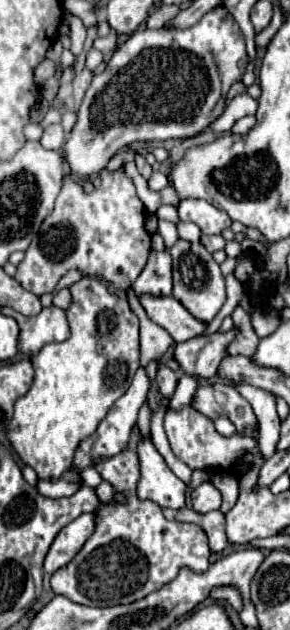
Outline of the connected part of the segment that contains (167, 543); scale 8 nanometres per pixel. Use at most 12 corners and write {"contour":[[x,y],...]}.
{"contour":[[135,427],[95,465],[127,505],[97,507],[95,533],[51,575],[55,595],[111,607],[181,567],[205,571],[199,525],[137,499]]}

